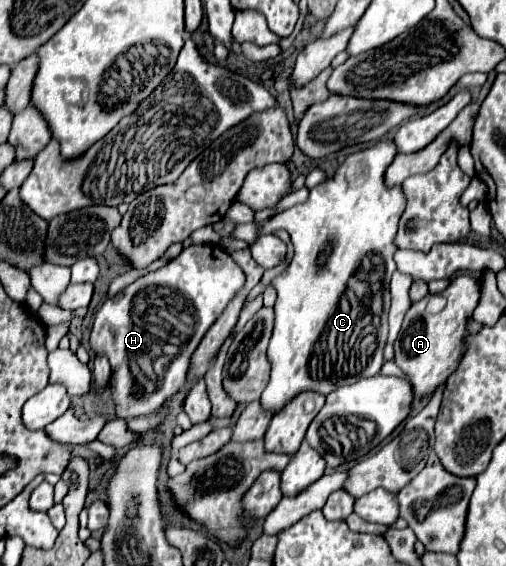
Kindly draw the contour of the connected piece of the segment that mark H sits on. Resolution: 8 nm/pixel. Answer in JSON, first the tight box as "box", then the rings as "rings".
{"box":[90,245,244,419],"rings":[[[190,245],[182,249],[176,259],[168,261],[156,271],[142,275],[98,309],[90,333],[90,349],[96,355],[106,355],[112,365],[109,387],[116,403],[116,415],[120,419],[154,415],[170,397],[180,391],[180,387],[186,383],[190,355],[196,351],[204,333],[212,327],[212,323],[242,287],[244,271],[240,271],[240,265],[220,245]]]}

